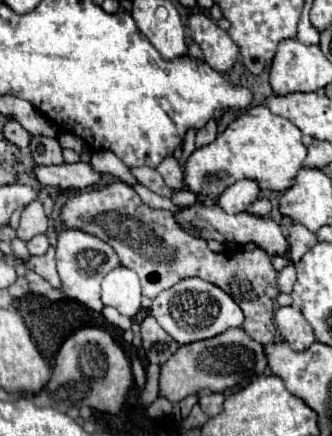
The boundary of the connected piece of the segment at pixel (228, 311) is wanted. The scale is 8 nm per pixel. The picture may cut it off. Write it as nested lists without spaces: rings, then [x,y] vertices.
[[[196,277],[182,279],[180,283],[176,283],[176,287],[162,291],[152,301],[150,313],[158,321],[158,325],[172,339],[176,339],[178,345],[210,339],[224,333],[226,329],[242,327],[242,309],[234,303],[234,299],[228,293],[220,291],[220,287]]]

